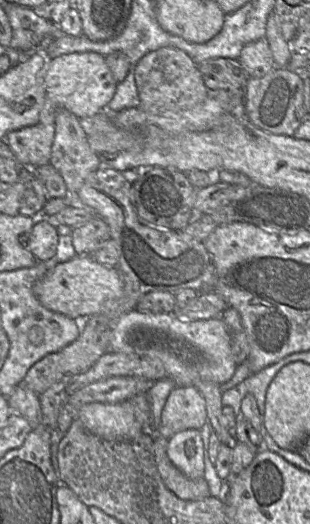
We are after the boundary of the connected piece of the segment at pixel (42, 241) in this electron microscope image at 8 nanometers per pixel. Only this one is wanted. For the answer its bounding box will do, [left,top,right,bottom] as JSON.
[23,222,60,262]

